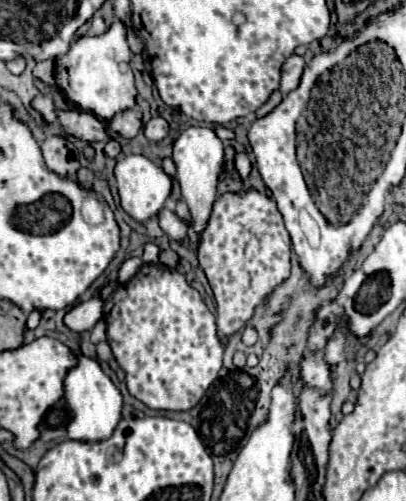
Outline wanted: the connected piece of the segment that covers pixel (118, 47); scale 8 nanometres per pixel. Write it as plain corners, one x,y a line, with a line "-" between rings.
115,21
103,35
79,37
67,55
55,61
57,85
69,101
73,101
83,111
93,113
101,121
111,121
117,113
135,107
137,89
133,71
129,67
131,49
127,45
127,31
121,21

